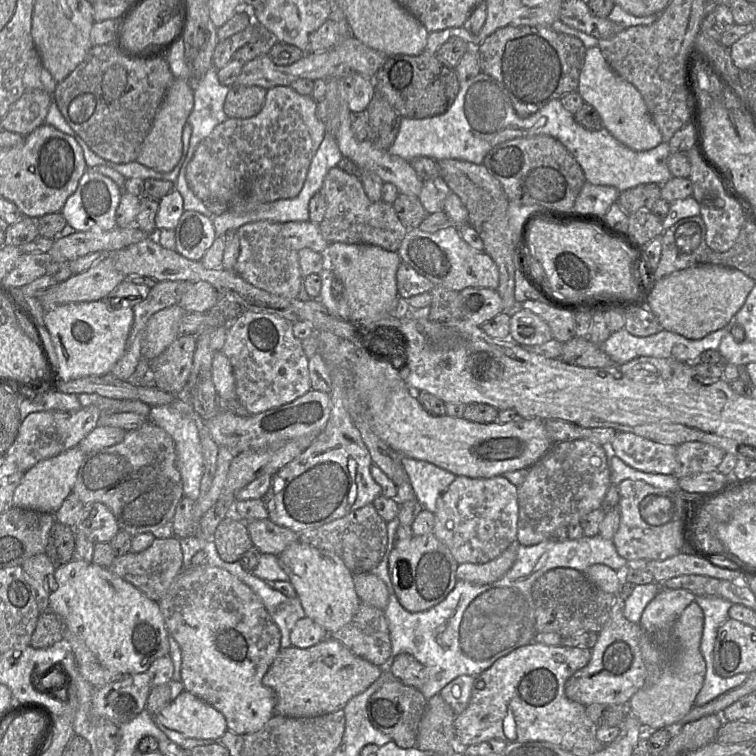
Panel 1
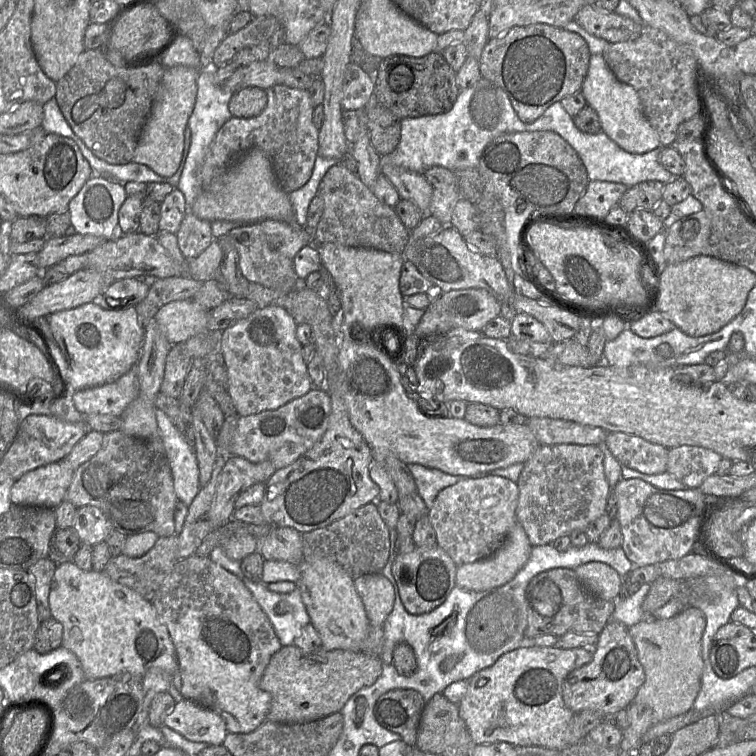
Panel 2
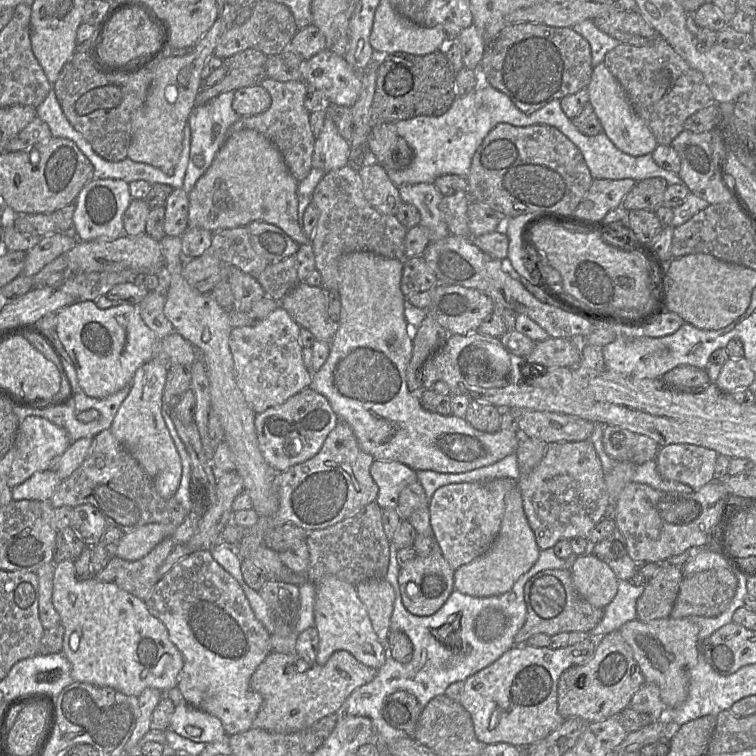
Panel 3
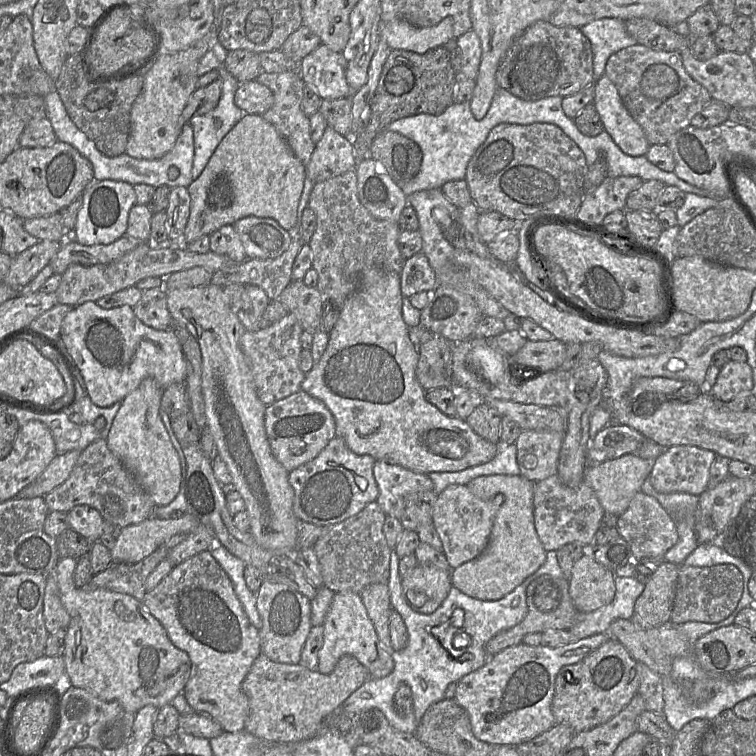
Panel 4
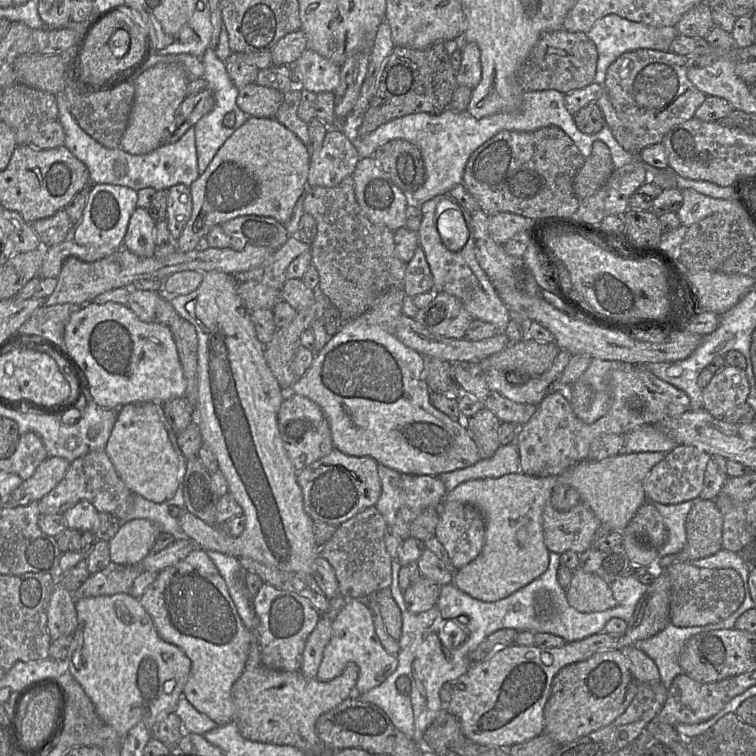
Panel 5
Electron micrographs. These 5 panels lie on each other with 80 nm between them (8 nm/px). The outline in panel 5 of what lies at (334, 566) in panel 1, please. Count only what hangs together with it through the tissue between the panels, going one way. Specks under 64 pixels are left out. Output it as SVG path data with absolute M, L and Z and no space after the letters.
M347 599L332 619L332 636L324 649L316 678L328 682L339 676L349 662L354 662L359 667L354 695L361 695L379 686L398 666L397 656L388 653L381 645L375 632L372 611L363 599Z

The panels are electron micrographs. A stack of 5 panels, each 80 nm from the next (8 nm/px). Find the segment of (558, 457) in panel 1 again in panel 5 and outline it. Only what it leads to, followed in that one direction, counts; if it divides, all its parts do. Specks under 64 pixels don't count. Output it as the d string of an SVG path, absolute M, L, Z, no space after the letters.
M582 501L568 511L558 511L551 503L542 513L544 543L550 552L584 553L591 547L600 521Z

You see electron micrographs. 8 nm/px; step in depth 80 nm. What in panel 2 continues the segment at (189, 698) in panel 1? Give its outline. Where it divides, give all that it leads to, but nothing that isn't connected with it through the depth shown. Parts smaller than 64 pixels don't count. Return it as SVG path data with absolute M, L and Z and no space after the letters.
M182 699L166 715L163 725L193 742L223 745L228 734L225 720L216 711L197 702Z

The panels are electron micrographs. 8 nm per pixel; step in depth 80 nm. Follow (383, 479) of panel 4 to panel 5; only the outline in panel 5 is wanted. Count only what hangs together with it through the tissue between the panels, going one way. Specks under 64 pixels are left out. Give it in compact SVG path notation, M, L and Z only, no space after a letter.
M378 464L378 475L381 482L381 495L376 507L387 526L396 529L403 539L410 537L411 522L425 509L440 506L448 493L438 477L404 474L380 464Z

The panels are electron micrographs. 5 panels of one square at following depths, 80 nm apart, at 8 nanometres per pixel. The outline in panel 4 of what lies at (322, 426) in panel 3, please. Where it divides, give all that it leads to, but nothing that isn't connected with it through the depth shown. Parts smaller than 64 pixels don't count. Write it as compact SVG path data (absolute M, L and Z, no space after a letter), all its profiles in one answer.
M302 390L266 406L264 423L271 451L288 472L313 460L336 436L332 413L323 402Z

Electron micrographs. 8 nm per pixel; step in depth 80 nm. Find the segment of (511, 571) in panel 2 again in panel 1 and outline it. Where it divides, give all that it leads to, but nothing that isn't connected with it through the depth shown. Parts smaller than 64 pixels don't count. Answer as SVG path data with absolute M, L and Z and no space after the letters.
M512 543L500 556L484 564L459 564L456 570L457 580L476 585L493 583L502 578L513 566L520 544Z

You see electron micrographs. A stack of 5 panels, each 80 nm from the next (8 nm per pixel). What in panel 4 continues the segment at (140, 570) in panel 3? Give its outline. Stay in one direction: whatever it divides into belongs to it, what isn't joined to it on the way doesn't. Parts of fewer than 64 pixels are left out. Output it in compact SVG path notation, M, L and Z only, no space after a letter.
M160 546L147 557L136 563L122 563L112 561L112 563L105 570L94 574L86 587L80 588L108 589L115 592L129 594L136 599L142 601L145 594L147 593L145 588L145 582L148 576L156 568L156 566L167 557L168 550L168 548Z

